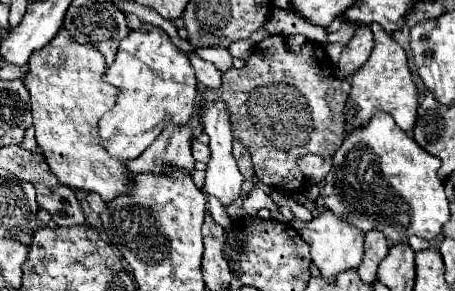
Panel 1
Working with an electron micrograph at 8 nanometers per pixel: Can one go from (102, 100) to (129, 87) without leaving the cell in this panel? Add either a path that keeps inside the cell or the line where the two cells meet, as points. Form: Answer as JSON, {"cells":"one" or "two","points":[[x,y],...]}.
{"cells":"two","points":[[107,68],[103,76],[104,81],[117,88],[119,93],[117,94],[116,104],[113,106],[113,109],[100,117],[98,128]]}

